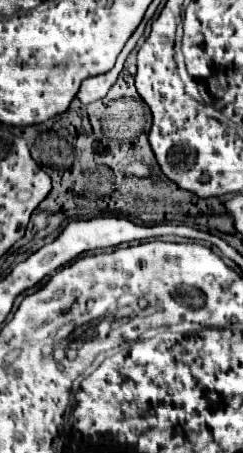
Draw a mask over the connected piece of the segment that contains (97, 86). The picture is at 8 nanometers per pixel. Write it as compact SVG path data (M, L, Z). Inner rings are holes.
M125 50L125 52L119 56L115 68L109 70L107 74L101 74L101 76L93 76L93 78L83 80L83 82L81 82L81 88L79 88L79 92L77 92L77 98L79 98L83 104L91 104L91 102L97 102L97 100L105 98L107 92L109 92L109 88L115 84L117 76L119 76L119 72L121 72L121 68L123 68L123 62L125 62L127 54L129 54L129 52Z

